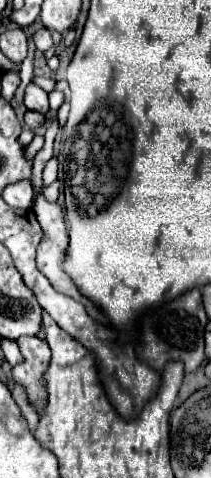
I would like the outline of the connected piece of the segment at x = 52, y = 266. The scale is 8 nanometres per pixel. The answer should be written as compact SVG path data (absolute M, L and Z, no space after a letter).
M39 195L37 201L35 201L35 215L37 215L37 221L41 223L41 229L43 229L43 239L41 239L39 247L37 247L37 269L49 279L49 283L51 283L57 291L61 291L61 293L65 293L65 295L69 295L69 297L81 301L81 303L87 307L87 313L89 313L95 321L107 323L105 317L97 311L97 307L91 305L91 303L89 303L89 301L77 291L77 287L73 285L73 281L69 279L69 275L61 269L63 253L65 253L65 247L67 247L67 243L69 243L69 235L67 235L67 229L65 229L65 221L63 221L63 211L61 211L61 207L59 207L57 203L49 203L49 201L45 201L43 195Z

